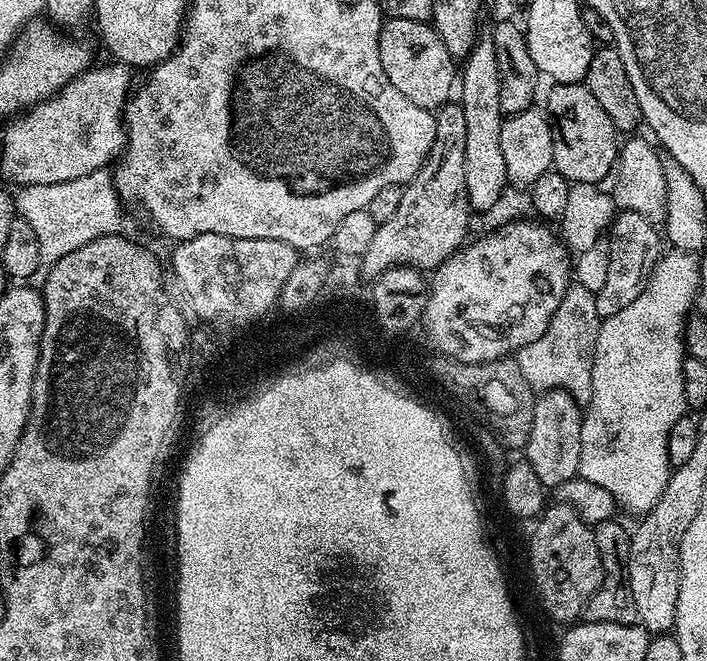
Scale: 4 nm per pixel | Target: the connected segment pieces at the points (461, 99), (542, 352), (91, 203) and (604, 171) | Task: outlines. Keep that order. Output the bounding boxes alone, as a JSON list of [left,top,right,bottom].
[[458,34,509,214],[514,282,601,406],[15,167,124,266],[546,83,621,186]]

